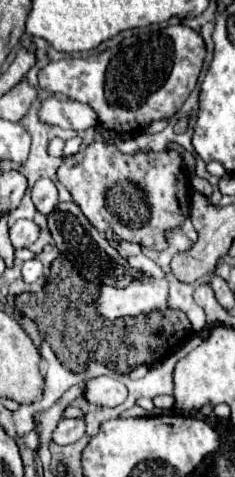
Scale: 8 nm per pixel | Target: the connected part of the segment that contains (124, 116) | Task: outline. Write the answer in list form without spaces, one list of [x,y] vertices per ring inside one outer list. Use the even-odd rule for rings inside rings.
[[[176,24],[166,28],[154,28],[152,32],[142,32],[140,36],[124,38],[118,48],[110,48],[102,54],[88,56],[88,58],[66,58],[60,62],[50,62],[46,68],[40,70],[38,80],[40,88],[56,94],[64,94],[70,100],[88,104],[98,114],[102,126],[116,130],[116,132],[138,132],[144,130],[150,122],[172,118],[184,100],[190,96],[198,82],[198,74],[202,70],[206,56],[206,46],[200,32],[192,30],[190,26]]]

